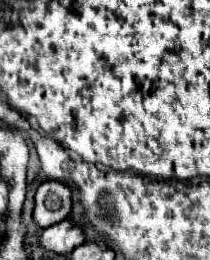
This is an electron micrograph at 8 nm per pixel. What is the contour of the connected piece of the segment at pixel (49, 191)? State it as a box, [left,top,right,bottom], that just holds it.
[34,180,72,228]

